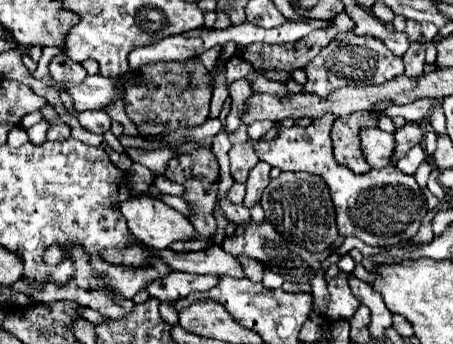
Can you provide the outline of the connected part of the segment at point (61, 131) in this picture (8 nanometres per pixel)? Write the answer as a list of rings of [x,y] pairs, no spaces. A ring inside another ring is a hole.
[[[55,123],[47,131],[47,139],[51,139],[51,141],[61,141],[61,139],[67,139],[69,135],[71,135],[71,127],[65,123]]]

